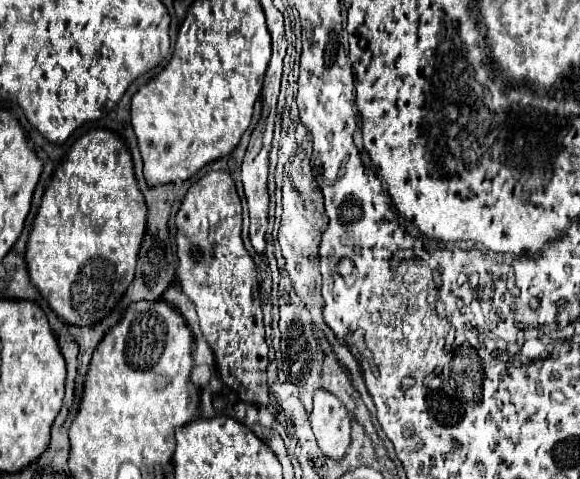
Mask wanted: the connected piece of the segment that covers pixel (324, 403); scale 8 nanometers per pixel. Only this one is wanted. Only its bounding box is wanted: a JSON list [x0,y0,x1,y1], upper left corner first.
[309,389,351,459]

